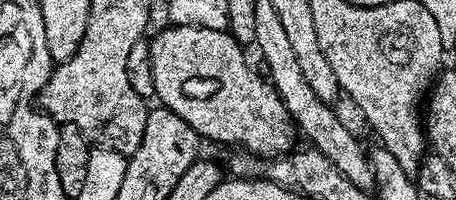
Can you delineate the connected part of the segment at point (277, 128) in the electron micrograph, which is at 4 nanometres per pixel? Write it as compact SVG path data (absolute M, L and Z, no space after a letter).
M172 24L151 41L151 81L155 84L158 104L172 109L189 123L199 136L223 145L239 145L240 150L255 154L260 159L274 159L296 148L297 130L289 115L284 94L279 94L270 80L257 72L256 66L247 62L244 46L231 36L227 29L210 30L205 26L179 26Z

